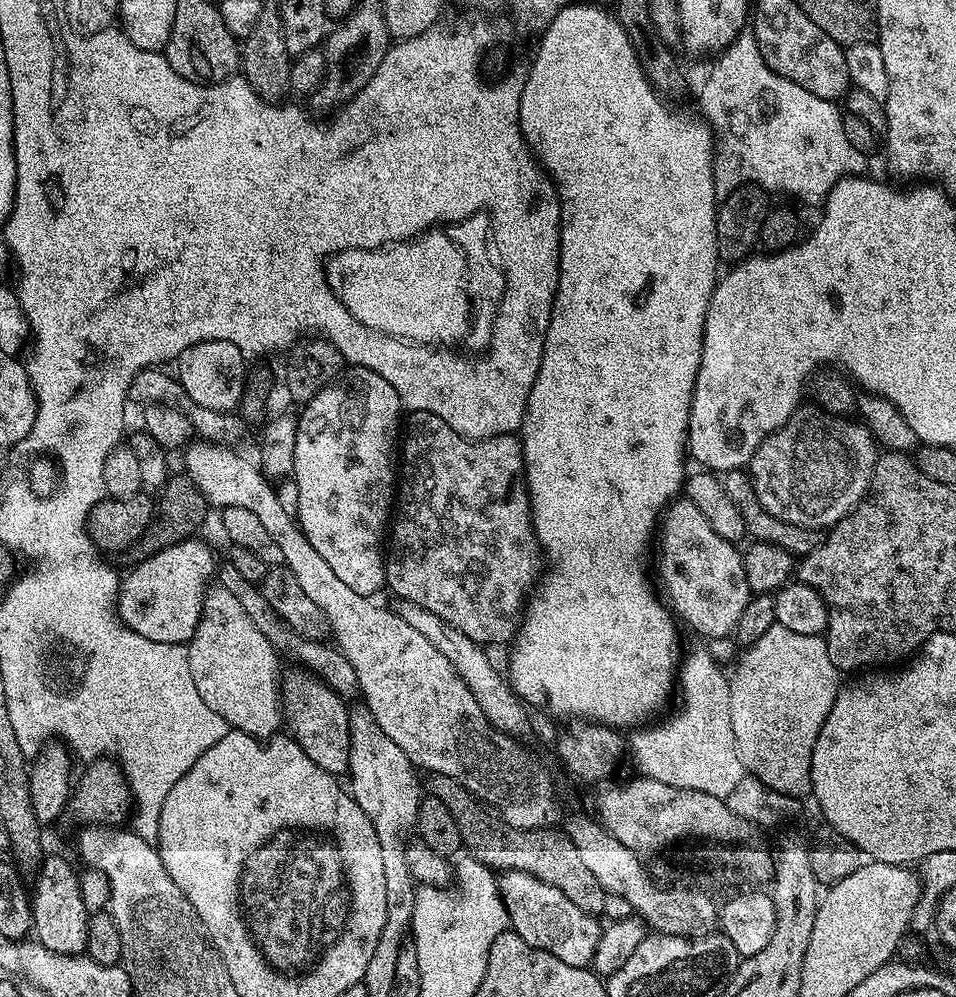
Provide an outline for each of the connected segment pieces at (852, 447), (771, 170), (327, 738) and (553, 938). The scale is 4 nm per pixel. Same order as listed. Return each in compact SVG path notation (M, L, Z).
M804 410L793 412L778 431L771 432L756 447L756 453L746 468L751 475L758 502L774 518L780 518L782 522L790 522L794 526L828 530L863 500L868 491L868 480L872 477L872 467L876 465L878 444L873 439L871 430L862 422L829 416L821 410L814 412L809 420Z
M744 30L740 35L736 36L723 52L715 57L716 65L708 72L708 77L704 80L704 85L700 88L700 108L703 119L707 120L714 133L714 186L716 187L717 197L723 198L729 196L734 190L738 190L738 186L743 184L757 184L758 187L764 189L765 193L772 192L789 192L792 196L797 196L804 204L823 205L826 197L830 194L830 190L837 182L843 180L846 176L854 176L865 171L864 160L865 153L854 150L854 146L850 146L850 142L846 142L846 130L844 129L844 116L841 109L833 101L826 98L816 97L809 91L795 85L794 82L788 81L782 74L776 74L763 61L762 54L756 45L756 40L751 31Z
M285 671L280 685L282 716L287 723L288 720L292 723L291 739L303 750L306 758L314 762L314 766L322 766L322 770L337 778L343 777L350 762L349 705L344 705L347 704L345 697L339 696L329 684L318 682L311 672L295 671Z
M505 872L499 877L500 885L498 891L501 900L504 901L508 911L508 923L511 931L517 932L522 942L530 942L530 946L538 946L538 950L546 950L546 954L554 954L562 962L579 968L589 967L594 958L594 950L598 950L598 940L602 931L602 924L599 924L597 917L586 910L578 910L570 898L562 890L534 878L530 874L521 872Z

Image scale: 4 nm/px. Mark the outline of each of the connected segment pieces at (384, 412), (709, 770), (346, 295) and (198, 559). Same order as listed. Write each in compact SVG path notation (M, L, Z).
M352 366L343 375L324 387L313 400L309 400L307 404L303 405L301 412L304 413L299 413L296 421L294 466L292 467L292 476L295 477L298 484L297 517L299 526L304 531L304 536L310 542L310 546L314 546L314 550L318 550L318 554L322 554L322 559L329 564L330 570L334 570L334 574L338 574L338 578L342 578L342 582L346 582L346 586L350 586L350 590L358 590L358 594L363 596L375 597L377 595L376 591L380 587L383 589L386 584L384 578L386 552L382 545L386 540L386 529L389 527L390 513L394 508L394 493L398 488L398 441L402 436L402 405L400 399L394 390L394 386L390 386L390 382L386 382L386 378L382 378L382 374L378 374L369 368Z
M707 647L696 648L683 657L678 669L680 709L661 724L649 723L635 729L630 756L641 777L664 782L682 790L700 790L727 798L746 775L736 753L734 726L730 726L730 686L725 669L716 663Z
M429 230L404 240L404 248L392 248L392 252L364 252L360 248L347 248L344 256L332 260L332 280L329 286L339 298L366 326L388 336L425 346L436 346L439 340L448 340L466 324L466 309L469 307L464 286L464 253L459 243L447 232Z
M200 538L183 540L139 561L123 577L117 596L117 612L128 628L159 644L188 643L196 633L204 607L204 595L215 575L216 559Z

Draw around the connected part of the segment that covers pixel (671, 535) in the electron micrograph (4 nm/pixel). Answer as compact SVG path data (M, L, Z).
M677 498L664 509L658 525L658 548L659 544L660 580L664 583L663 595L668 607L698 635L705 636L705 641L732 636L738 626L738 618L742 618L742 610L746 610L750 599L741 549L733 541L722 538L722 534L715 533L710 522L703 517L702 510L686 498Z

